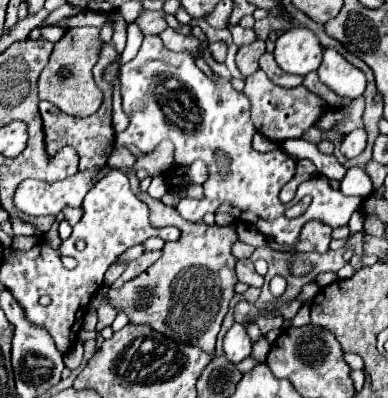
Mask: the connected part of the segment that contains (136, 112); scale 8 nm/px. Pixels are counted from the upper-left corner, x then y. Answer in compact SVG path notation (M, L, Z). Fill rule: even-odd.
M147 35L135 59L131 59L121 69L121 95L123 109L131 117L127 131L117 135L117 143L135 145L143 153L153 151L161 141L169 139L175 143L175 163L205 161L209 167L209 179L205 187L205 199L181 199L177 211L187 221L201 221L205 213L229 213L235 219L255 225L265 237L271 237L277 243L293 245L299 239L301 227L317 219L329 227L345 227L353 211L361 207L361 199L341 195L329 187L327 177L317 175L299 185L295 201L305 195L311 195L313 201L305 215L297 219L287 219L285 209L291 207L279 201L281 187L293 177L295 161L283 151L275 149L271 153L257 153L251 147L251 139L257 129L251 123L249 109L251 103L243 93L237 93L227 79L217 77L211 81L193 61L189 53L169 51L161 37ZM217 151L229 159L227 173L219 171Z

